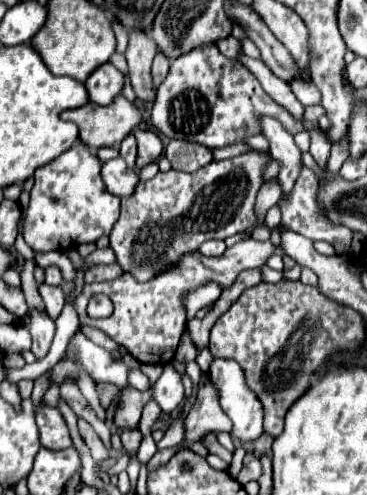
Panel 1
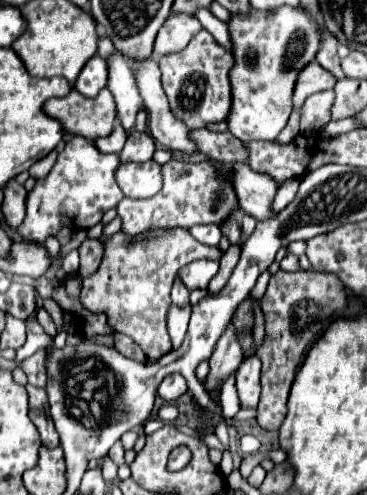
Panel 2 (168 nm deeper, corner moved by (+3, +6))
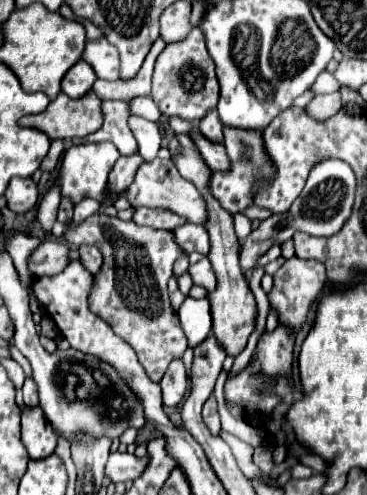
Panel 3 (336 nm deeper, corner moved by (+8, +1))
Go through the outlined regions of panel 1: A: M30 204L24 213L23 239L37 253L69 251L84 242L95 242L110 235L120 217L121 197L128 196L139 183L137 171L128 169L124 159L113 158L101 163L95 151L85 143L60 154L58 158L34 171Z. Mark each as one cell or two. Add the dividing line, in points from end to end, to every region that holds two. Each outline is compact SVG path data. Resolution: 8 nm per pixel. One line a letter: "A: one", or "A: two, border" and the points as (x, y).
A: two, border (101, 163), (99, 175), (103, 185), (110, 192), (120, 197)

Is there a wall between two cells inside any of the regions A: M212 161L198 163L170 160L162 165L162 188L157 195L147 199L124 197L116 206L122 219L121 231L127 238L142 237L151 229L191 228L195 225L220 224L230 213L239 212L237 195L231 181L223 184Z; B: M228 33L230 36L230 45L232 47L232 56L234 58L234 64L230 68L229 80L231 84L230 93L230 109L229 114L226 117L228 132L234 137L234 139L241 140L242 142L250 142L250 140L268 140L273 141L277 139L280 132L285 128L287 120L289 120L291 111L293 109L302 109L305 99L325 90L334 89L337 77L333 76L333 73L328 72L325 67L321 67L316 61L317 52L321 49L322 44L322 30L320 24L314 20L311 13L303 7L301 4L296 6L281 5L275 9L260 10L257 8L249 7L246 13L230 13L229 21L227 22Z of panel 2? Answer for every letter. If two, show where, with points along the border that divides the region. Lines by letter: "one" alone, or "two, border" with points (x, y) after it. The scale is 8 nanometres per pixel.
A: one
B: two, border (315, 61), (307, 64), (296, 78), (291, 99), (294, 108)

